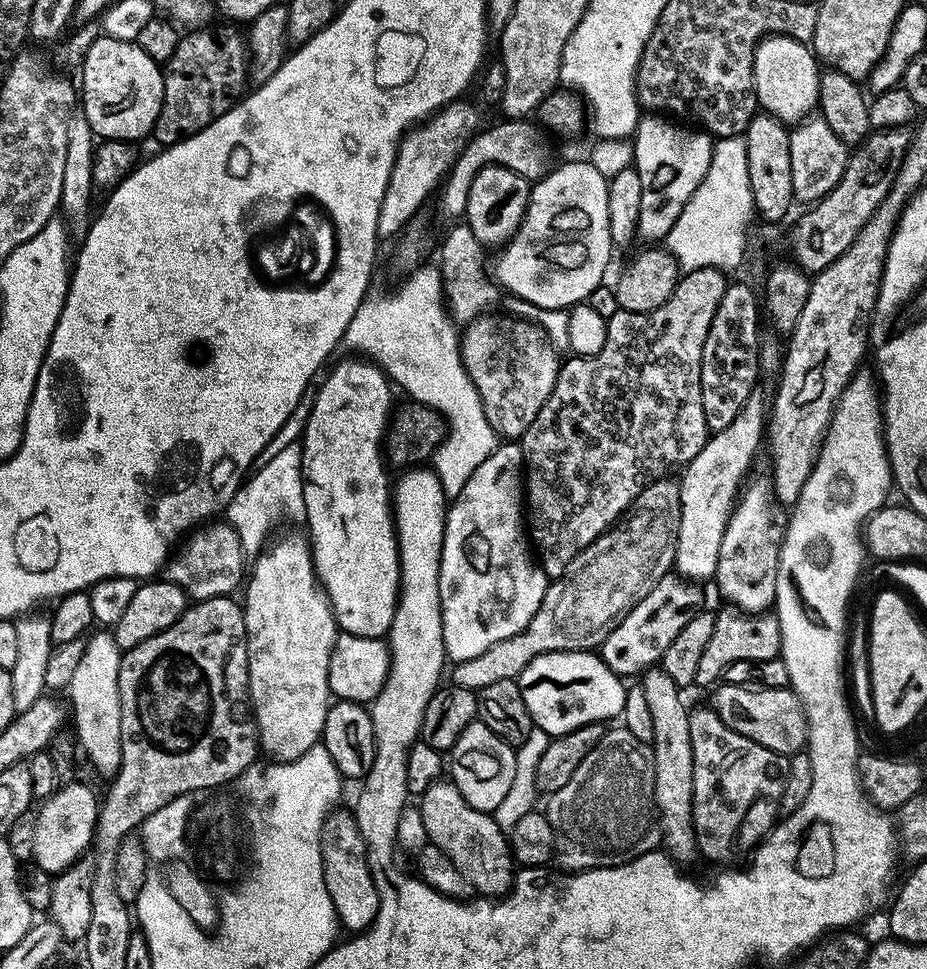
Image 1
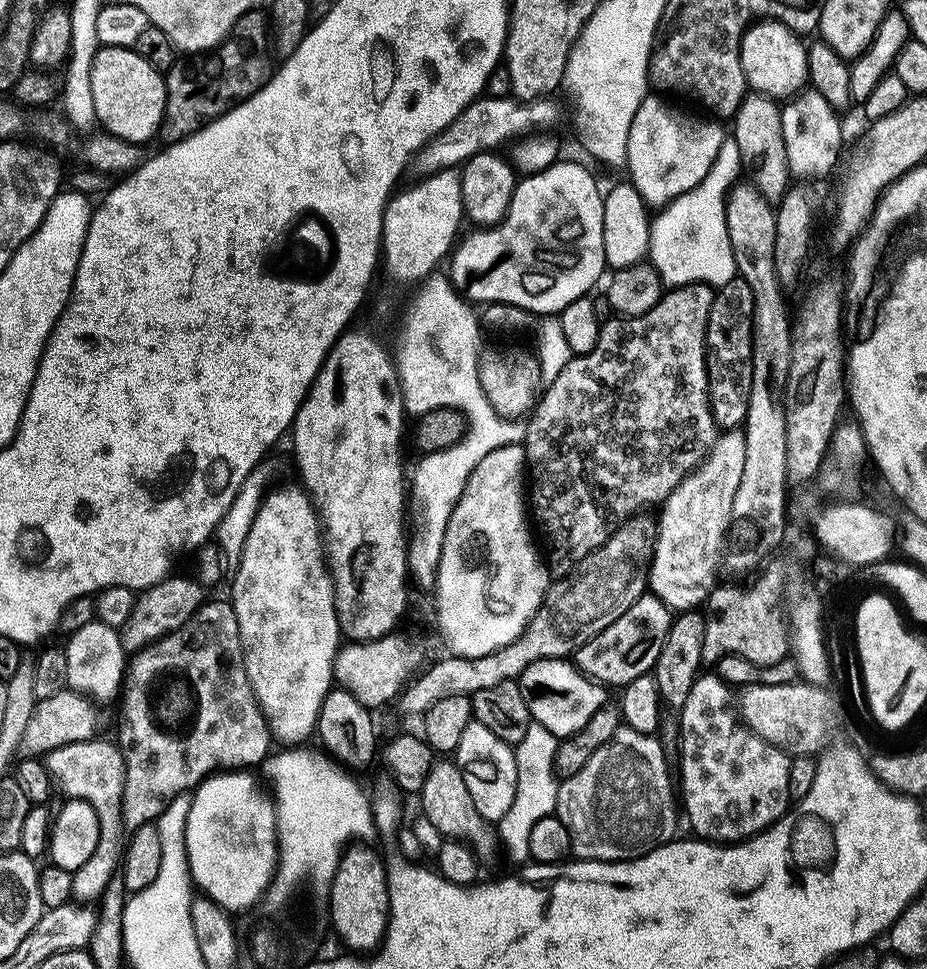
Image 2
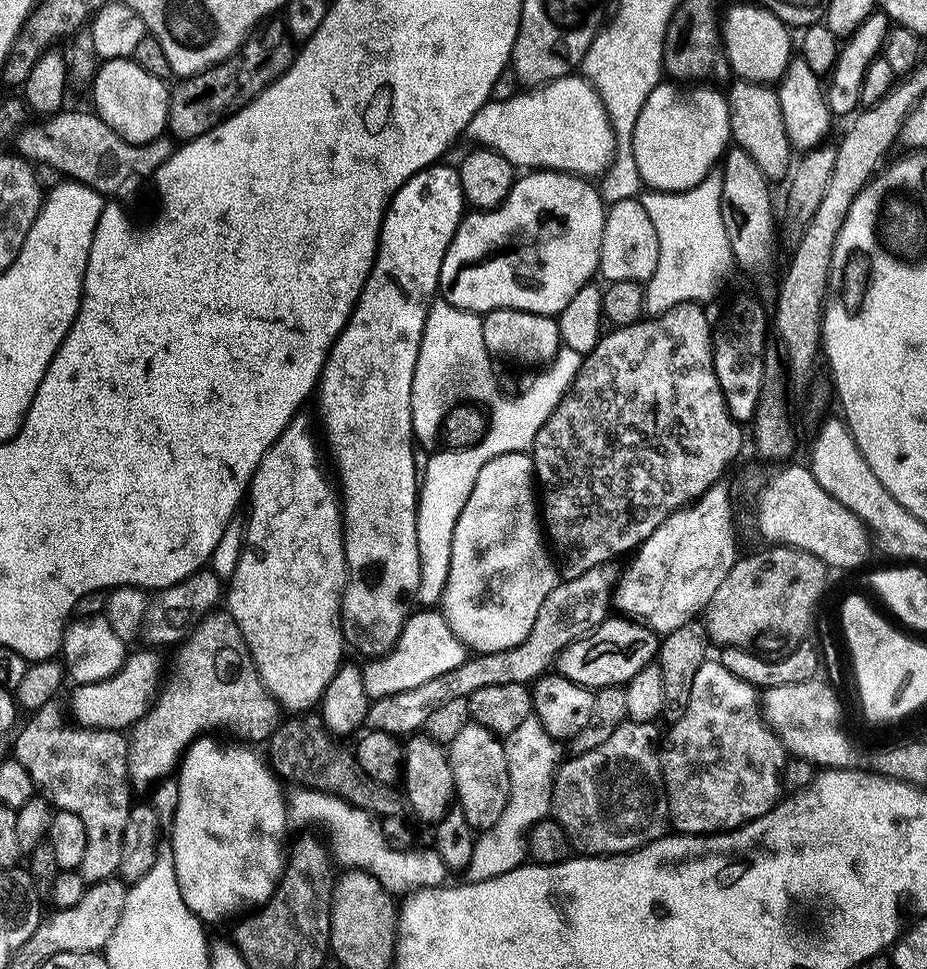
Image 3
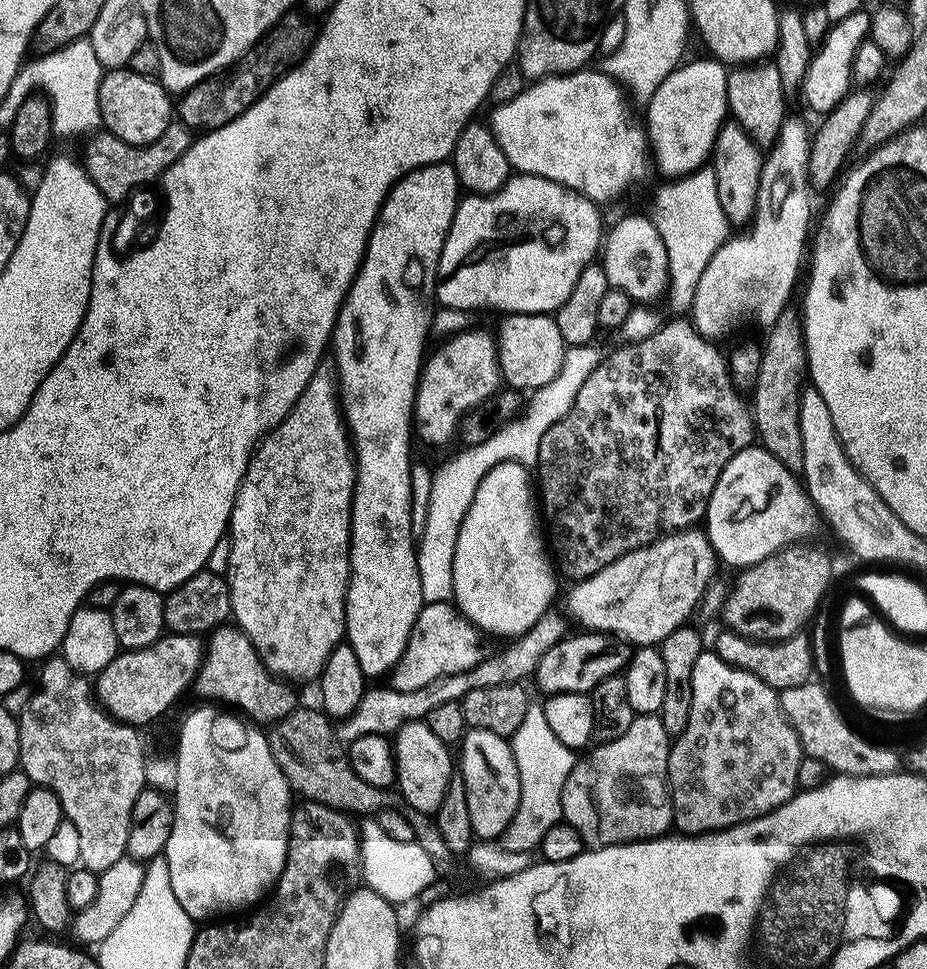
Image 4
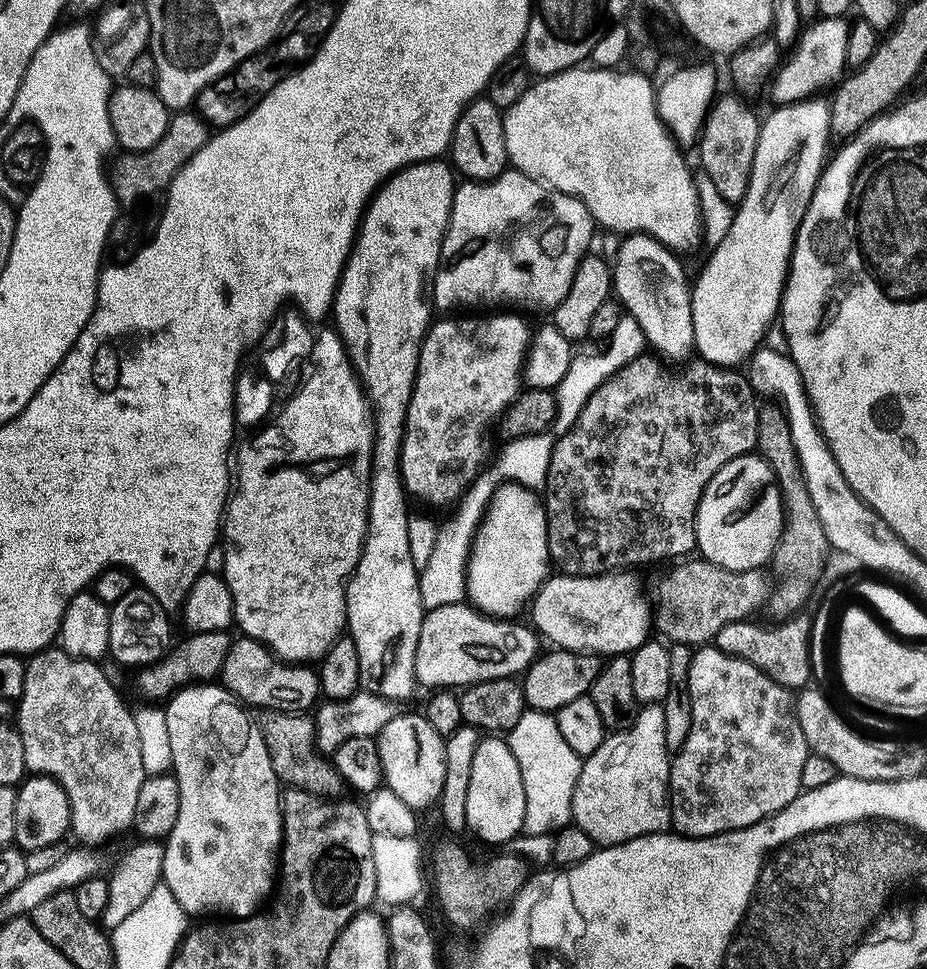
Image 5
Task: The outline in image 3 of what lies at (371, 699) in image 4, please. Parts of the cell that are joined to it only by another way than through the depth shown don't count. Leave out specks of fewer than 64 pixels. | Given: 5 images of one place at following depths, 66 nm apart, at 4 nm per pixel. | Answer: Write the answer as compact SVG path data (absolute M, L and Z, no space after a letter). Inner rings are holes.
M615 563L603 564L600 568L590 570L582 574L577 580L564 580L557 583L556 589L546 598L546 606L538 614L538 622L534 622L534 630L530 630L530 638L522 642L517 648L511 648L505 652L485 652L473 655L456 670L450 670L448 674L442 674L440 678L434 678L434 682L426 682L426 686L418 686L418 690L406 690L406 694L394 694L390 698L382 698L375 701L368 709L367 727L374 732L385 732L391 736L411 738L423 729L426 722L430 722L434 710L455 700L469 701L471 696L490 686L509 686L515 683L531 686L545 675L555 665L556 657L562 655L567 648L574 646L574 642L585 640L595 628L600 628L610 618L614 608L614 593L618 583L618 568Z

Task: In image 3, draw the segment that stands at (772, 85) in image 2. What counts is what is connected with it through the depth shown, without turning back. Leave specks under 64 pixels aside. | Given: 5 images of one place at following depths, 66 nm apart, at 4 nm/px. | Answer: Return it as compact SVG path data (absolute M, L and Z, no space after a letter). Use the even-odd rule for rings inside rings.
M740 4L737 8L730 9L728 16L726 12L723 17L724 52L728 56L729 69L739 79L772 86L784 79L786 70L794 59L793 33L774 13L752 4Z

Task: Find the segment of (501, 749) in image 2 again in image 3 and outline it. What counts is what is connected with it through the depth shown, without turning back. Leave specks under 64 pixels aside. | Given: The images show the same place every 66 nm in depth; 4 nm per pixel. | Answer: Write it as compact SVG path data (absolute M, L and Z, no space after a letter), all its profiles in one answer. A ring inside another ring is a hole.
M476 723L466 726L450 746L459 807L464 809L470 826L477 830L492 828L507 808L512 781L505 745L490 730Z

